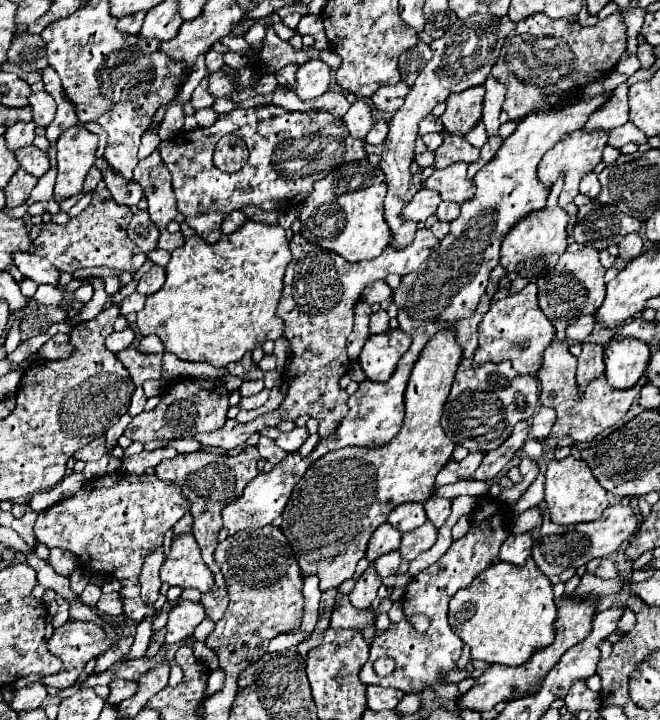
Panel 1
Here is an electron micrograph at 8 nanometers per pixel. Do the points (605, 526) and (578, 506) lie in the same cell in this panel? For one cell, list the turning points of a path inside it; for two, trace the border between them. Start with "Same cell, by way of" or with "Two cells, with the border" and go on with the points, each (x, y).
Two cells, with the border (547, 513), (550, 516), (551, 522), (554, 522), (555, 524), (580, 524), (594, 522), (595, 520), (598, 520), (603, 515), (603, 512), (611, 505)

